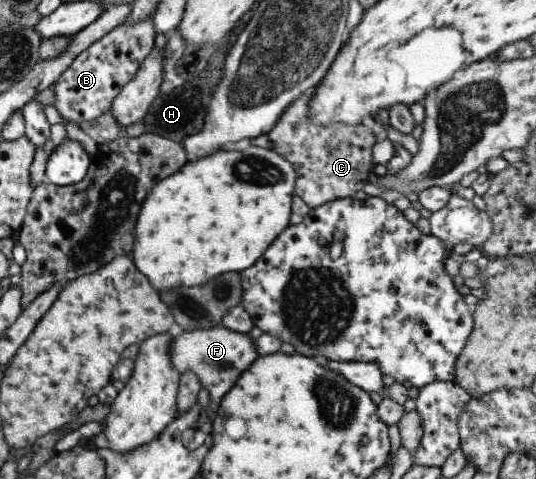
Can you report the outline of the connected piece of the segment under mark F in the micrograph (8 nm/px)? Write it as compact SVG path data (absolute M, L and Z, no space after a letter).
M220 325L183 332L170 340L168 349L171 364L178 374L190 370L198 376L202 388L208 392L208 408L211 410L217 408L223 395L233 386L235 378L259 357L254 341L247 334L232 332Z

